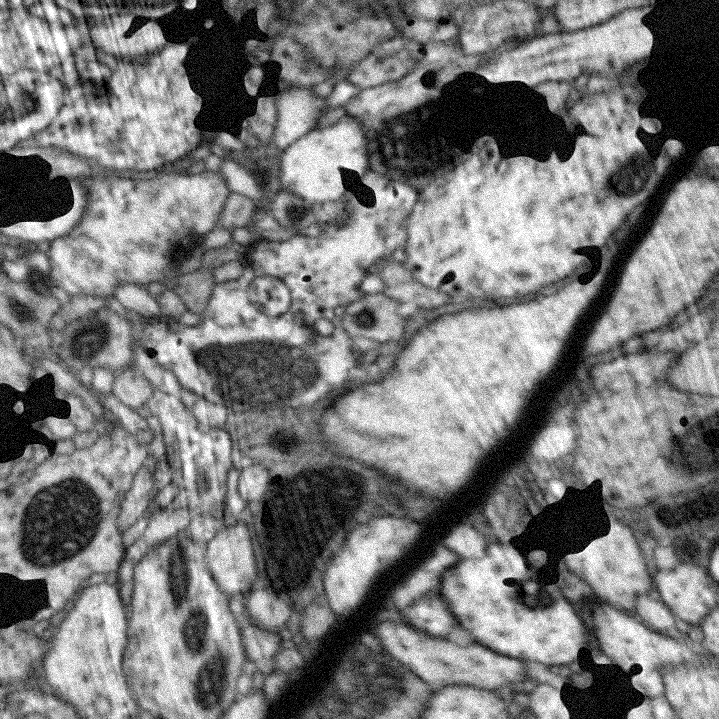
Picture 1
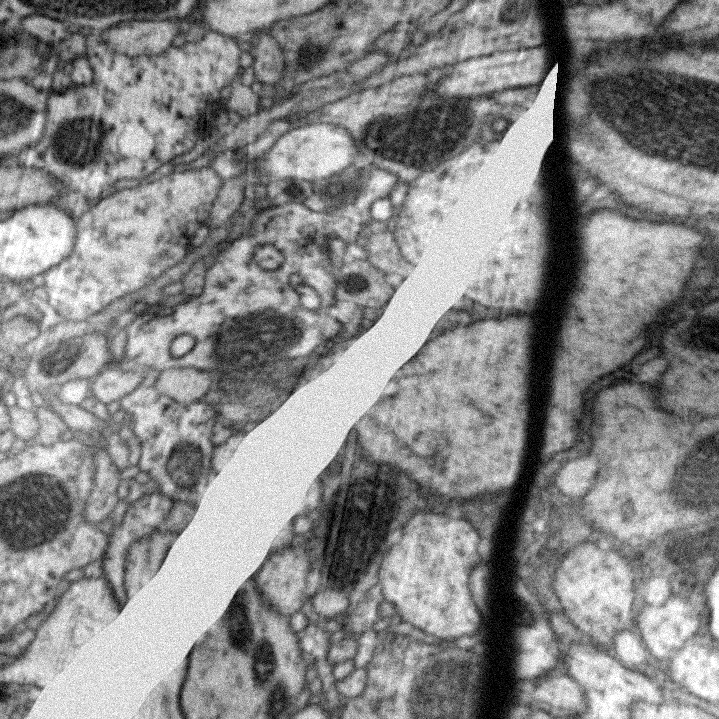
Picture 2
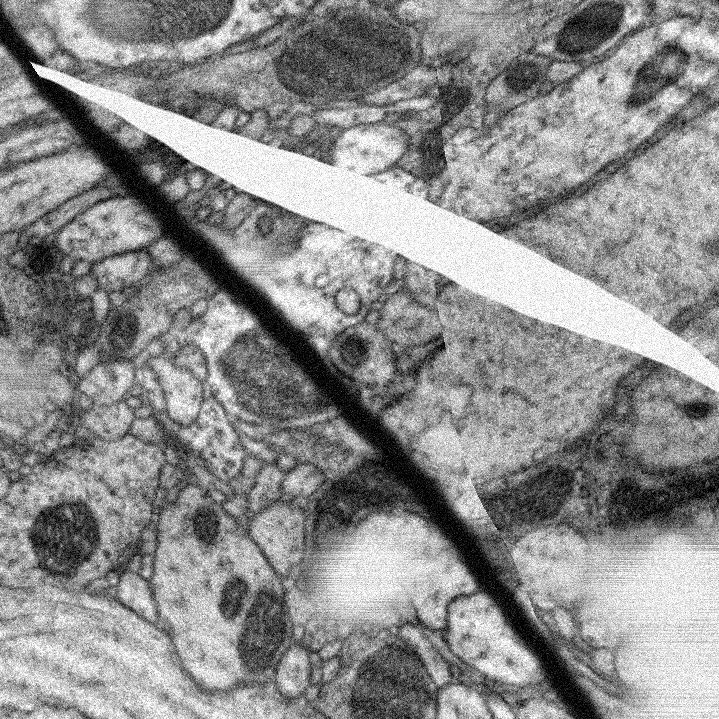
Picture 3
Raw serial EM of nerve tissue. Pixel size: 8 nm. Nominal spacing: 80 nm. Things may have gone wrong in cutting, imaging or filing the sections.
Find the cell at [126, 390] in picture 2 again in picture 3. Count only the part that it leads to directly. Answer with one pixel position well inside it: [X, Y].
[106, 422]

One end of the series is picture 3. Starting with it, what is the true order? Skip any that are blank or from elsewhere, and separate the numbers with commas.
3, 1, 2

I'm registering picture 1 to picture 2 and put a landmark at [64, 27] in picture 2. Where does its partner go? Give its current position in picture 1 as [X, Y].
[68, 18]

